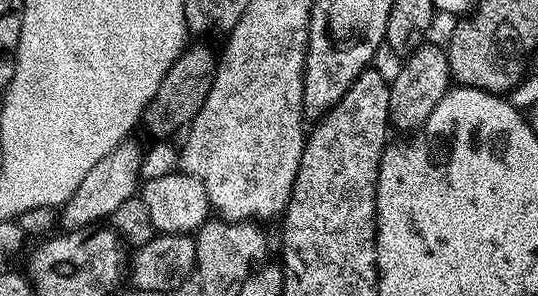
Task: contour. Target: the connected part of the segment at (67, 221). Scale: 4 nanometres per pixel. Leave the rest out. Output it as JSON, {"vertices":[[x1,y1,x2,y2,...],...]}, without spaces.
{"vertices":[[122,141,109,151,99,161,99,165,95,165,95,169,91,169,91,173,83,177,79,189,75,189,75,193,64,203,59,223,66,232,88,228,90,226,88,223,93,223,96,219,106,220,119,205,123,205,123,201,132,199,138,194,143,151,142,148,139,149,129,142]]}

